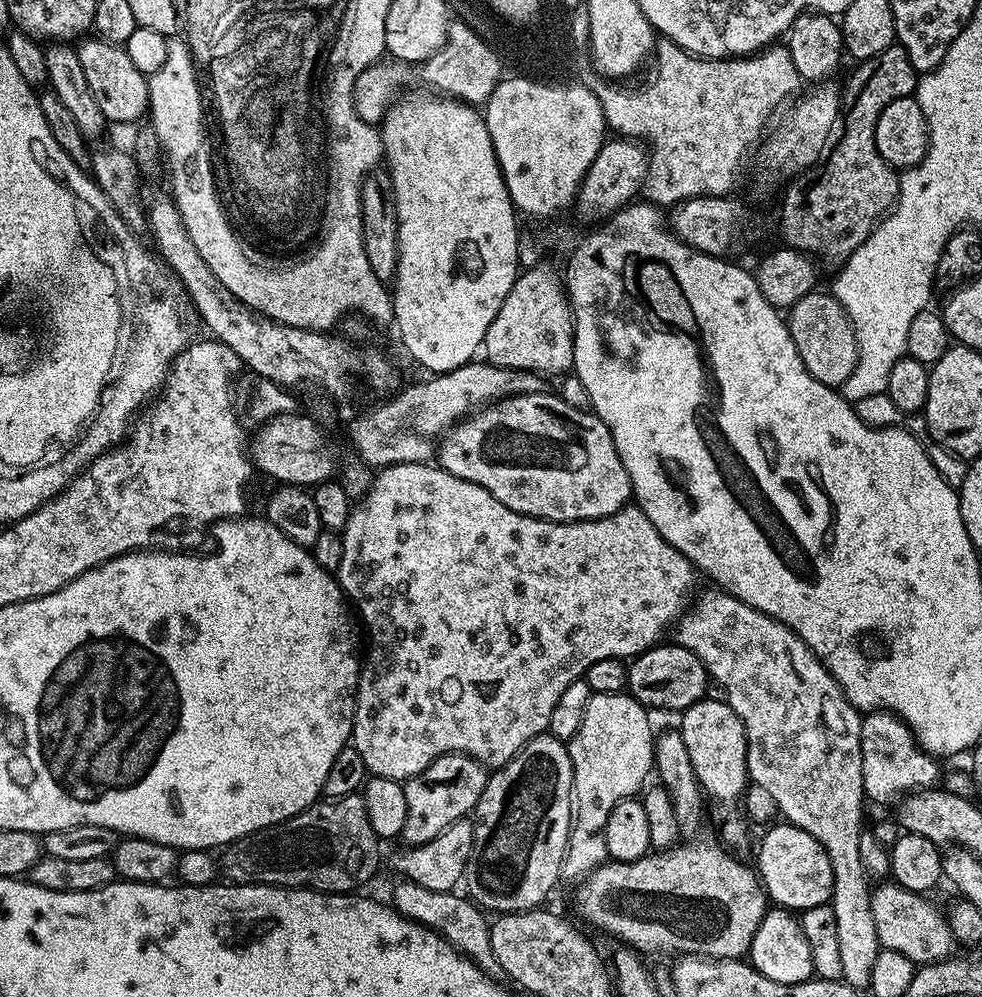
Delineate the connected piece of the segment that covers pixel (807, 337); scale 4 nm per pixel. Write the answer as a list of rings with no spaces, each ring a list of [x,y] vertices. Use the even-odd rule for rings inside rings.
[[[835,295],[803,296],[790,309],[790,327],[792,338],[799,346],[804,358],[804,365],[813,376],[817,376],[823,384],[839,389],[840,384],[847,385],[860,366],[860,342],[857,329],[853,327],[848,312],[836,299]]]

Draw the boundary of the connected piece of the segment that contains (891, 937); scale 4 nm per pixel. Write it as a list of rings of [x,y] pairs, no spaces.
[[[895,882],[884,884],[880,889],[873,891],[872,910],[878,930],[879,943],[890,950],[898,950],[898,954],[906,954],[912,963],[917,966],[925,964],[937,964],[940,960],[946,960],[953,955],[952,940],[954,944],[954,933],[947,915],[944,916],[928,901],[921,893],[912,892],[908,888],[902,888]]]

